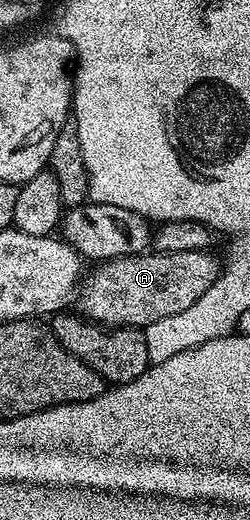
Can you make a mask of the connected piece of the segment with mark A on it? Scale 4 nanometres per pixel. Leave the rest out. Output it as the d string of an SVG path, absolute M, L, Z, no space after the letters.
M189 250L171 254L129 254L99 262L93 269L83 277L76 291L77 313L103 326L144 328L156 320L164 320L164 316L176 316L176 312L192 308L192 304L219 281L218 273L221 270L223 273L224 266L218 263L214 252Z

